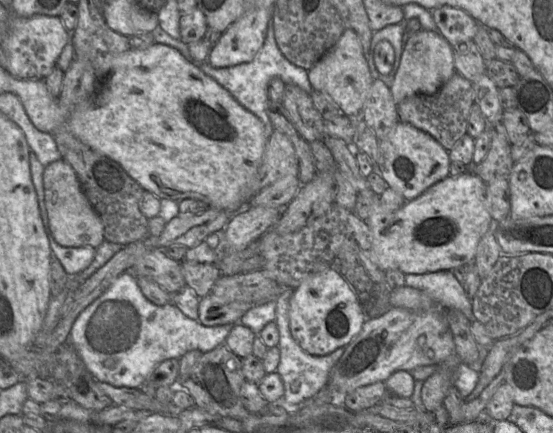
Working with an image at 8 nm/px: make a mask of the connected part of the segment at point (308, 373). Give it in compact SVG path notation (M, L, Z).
M294 289L284 290L276 299L276 317L275 323L279 332L278 348L280 351L280 360L276 372L280 375L284 385L284 395L272 405L283 407L287 412L294 412L301 406L298 406L305 400L315 395L319 390L325 387L329 380L329 374L335 364L342 356L345 347L340 347L330 354L324 356L313 356L306 353L291 335L289 327L289 301Z

